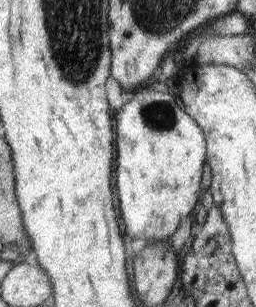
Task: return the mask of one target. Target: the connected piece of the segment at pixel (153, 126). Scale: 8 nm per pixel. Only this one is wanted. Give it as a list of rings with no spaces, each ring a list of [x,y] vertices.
[[[149,88],[139,89],[131,95],[130,101],[116,112],[114,118],[116,144],[116,191],[120,201],[120,213],[128,237],[146,239],[148,244],[169,239],[178,231],[184,217],[190,216],[198,203],[202,169],[206,164],[206,140],[203,129],[192,118],[174,95]]]

